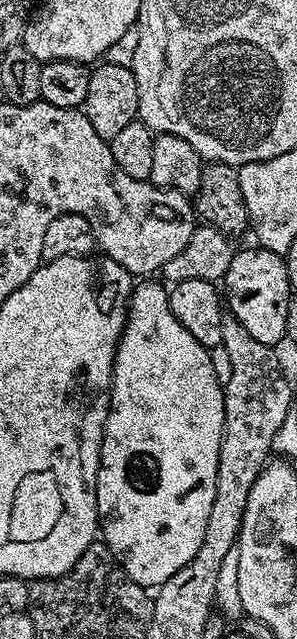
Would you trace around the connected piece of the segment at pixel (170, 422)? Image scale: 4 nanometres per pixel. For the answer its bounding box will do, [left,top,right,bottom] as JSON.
[97,282,225,590]

